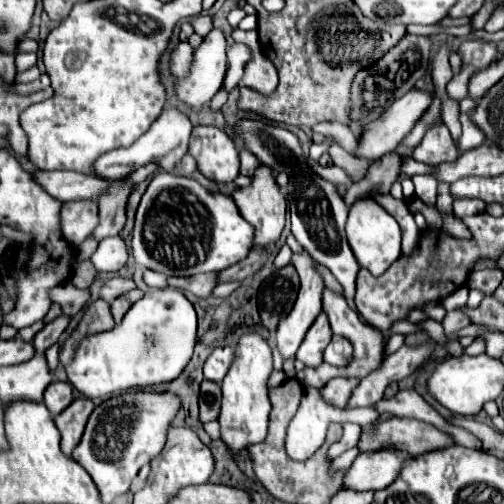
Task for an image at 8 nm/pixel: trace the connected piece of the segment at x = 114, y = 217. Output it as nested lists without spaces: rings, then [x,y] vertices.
[[[128,178],[110,180],[108,190],[102,192],[98,204],[100,204],[100,224],[94,230],[92,236],[98,240],[116,236],[124,224],[126,224],[126,202],[132,190],[136,188],[134,182],[128,182]]]

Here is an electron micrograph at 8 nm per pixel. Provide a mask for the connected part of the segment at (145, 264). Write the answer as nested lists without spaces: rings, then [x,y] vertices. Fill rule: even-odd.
[[[158,172],[150,180],[136,212],[132,252],[142,268],[162,272],[168,276],[194,276],[200,272],[220,272],[240,262],[252,250],[252,242],[254,226],[240,216],[230,196],[222,192],[212,192],[194,178],[184,178],[172,172]]]

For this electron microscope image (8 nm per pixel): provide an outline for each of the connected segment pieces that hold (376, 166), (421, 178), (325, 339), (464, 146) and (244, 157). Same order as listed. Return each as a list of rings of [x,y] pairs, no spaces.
[[[396,152],[384,154],[382,158],[378,158],[370,168],[364,180],[360,180],[358,184],[352,184],[344,196],[344,202],[348,206],[352,206],[354,200],[358,198],[366,198],[372,192],[390,192],[390,186],[398,180],[400,176],[400,166],[402,166],[402,156],[398,156]]]
[[[416,174],[412,178],[414,186],[416,186],[416,198],[420,198],[424,204],[428,206],[434,206],[436,202],[436,178],[432,174]]]
[[[320,312],[316,322],[310,326],[302,346],[298,348],[296,358],[302,360],[310,368],[318,368],[322,364],[322,354],[330,340],[332,340],[332,328],[330,328],[328,316],[326,312]]]
[[[460,114],[460,122],[462,122],[462,138],[460,138],[460,150],[468,150],[474,146],[484,144],[484,132],[478,130],[478,126],[468,118],[468,114]]]
[[[246,148],[238,150],[238,158],[240,158],[240,174],[244,174],[244,176],[252,176],[254,170],[260,166],[258,158]]]

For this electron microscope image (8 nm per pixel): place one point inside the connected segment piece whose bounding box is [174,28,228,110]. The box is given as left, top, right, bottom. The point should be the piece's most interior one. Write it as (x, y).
(207, 73)

